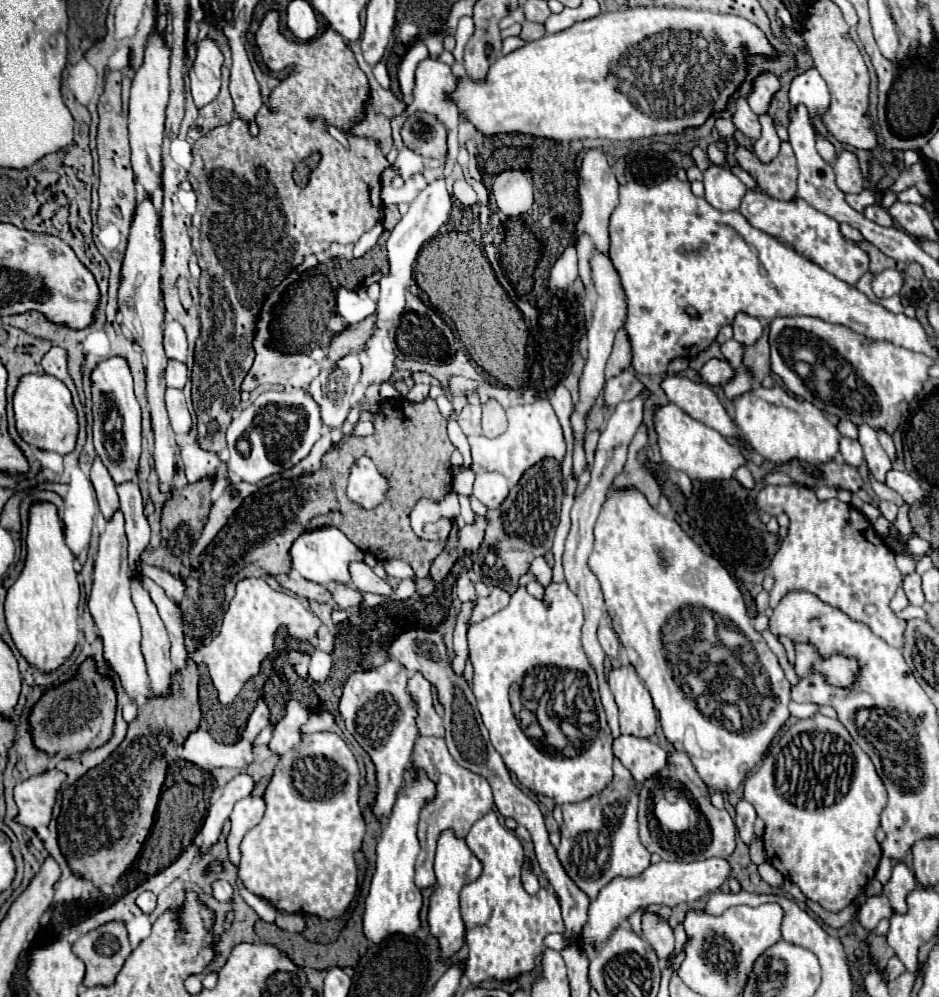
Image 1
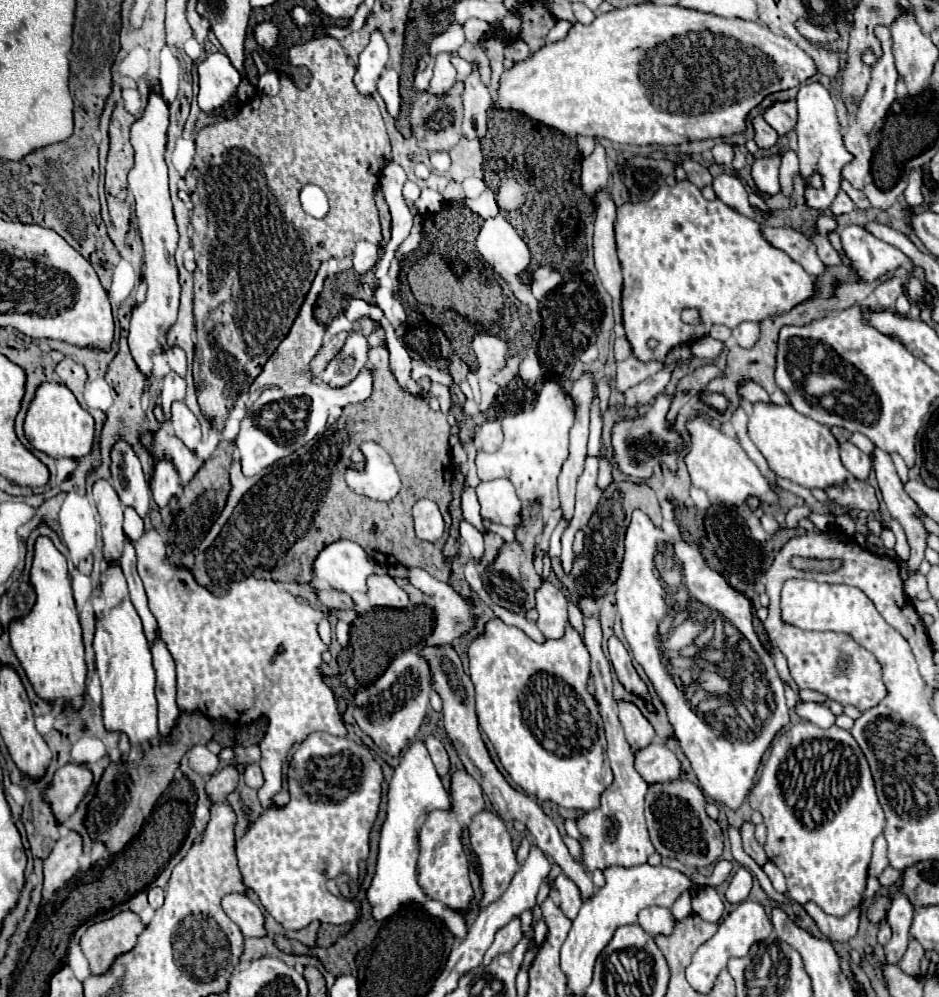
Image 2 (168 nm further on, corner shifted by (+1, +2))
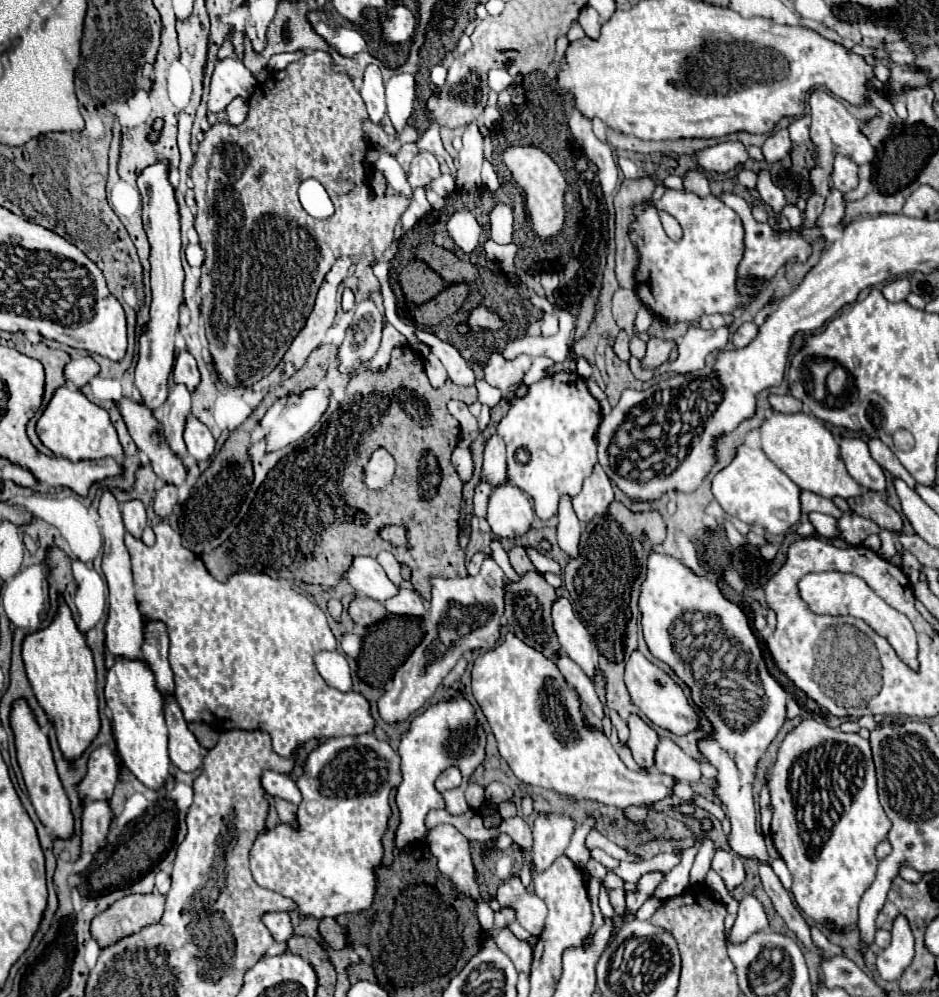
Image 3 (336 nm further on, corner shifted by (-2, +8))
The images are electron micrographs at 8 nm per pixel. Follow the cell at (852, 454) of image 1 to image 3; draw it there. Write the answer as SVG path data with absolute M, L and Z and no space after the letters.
M857 437L841 439L841 459L847 465L849 475L863 487L883 493L885 491L885 475L883 469L869 455L867 443Z

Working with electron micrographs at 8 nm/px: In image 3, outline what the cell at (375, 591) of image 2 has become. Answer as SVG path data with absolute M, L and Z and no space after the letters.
M399 587L399 593L395 597L383 601L383 607L393 615L415 615L415 617L425 615L421 595L407 587Z

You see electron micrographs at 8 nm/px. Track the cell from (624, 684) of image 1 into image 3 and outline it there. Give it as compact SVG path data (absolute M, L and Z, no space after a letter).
M629 715L627 719L631 737L629 737L629 749L633 753L633 759L641 765L641 767L653 767L653 753L655 747L659 743L659 735L655 733L655 729L651 729L639 715Z

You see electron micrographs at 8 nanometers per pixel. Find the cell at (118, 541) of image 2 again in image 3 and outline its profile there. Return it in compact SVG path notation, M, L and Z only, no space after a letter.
M107 489L103 491L101 503L99 503L99 515L101 515L101 529L103 529L103 541L105 541L105 553L103 553L103 573L109 585L109 599L107 599L107 623L105 623L105 641L107 649L117 657L139 657L141 643L143 643L143 631L141 631L141 613L135 601L135 587L131 577L131 565L129 565L129 553L123 543L125 525L121 517L121 507L115 495Z

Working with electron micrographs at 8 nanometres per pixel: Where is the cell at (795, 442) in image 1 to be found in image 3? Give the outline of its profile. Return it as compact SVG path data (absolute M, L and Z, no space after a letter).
M773 411L761 425L761 447L763 453L779 467L791 481L795 481L801 489L813 491L823 497L857 497L861 495L861 485L847 473L845 463L839 457L839 443L831 435L831 431L813 415L805 413L777 413Z

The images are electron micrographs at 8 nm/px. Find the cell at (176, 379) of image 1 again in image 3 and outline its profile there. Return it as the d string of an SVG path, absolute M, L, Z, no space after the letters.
M173 385L169 389L169 397L167 397L167 401L163 403L161 409L163 409L161 425L163 425L163 431L165 431L169 447L179 457L185 457L187 447L183 443L183 425L185 425L187 415L191 413L189 389L185 385Z

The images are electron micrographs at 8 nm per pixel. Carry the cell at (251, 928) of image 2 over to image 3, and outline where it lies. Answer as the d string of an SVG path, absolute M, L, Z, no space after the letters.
M263 913L261 921L267 925L271 937L277 943L283 943L293 935L293 927L291 927L291 921L289 921L287 913Z

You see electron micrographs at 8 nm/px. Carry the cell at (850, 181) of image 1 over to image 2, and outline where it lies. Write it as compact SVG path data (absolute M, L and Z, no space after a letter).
M876 27L876 35L878 35L878 39L882 41L884 55L882 55L880 61L872 67L872 79L870 79L870 83L868 83L868 89L866 89L862 101L860 101L856 121L854 121L854 125L848 127L848 131L846 131L846 135L844 135L844 143L846 143L848 151L852 151L854 161L848 163L848 167L844 167L842 177L848 179L848 181L852 183L852 187L856 187L856 189L862 189L862 187L865 186L866 181L870 178L872 161L872 143L870 143L870 135L872 135L874 129L880 127L880 123L884 121L888 109L892 107L892 103L894 103L894 87L896 87L896 81L898 81L896 67L894 67L894 59L892 59L892 39L890 39L890 29L886 29L886 27Z

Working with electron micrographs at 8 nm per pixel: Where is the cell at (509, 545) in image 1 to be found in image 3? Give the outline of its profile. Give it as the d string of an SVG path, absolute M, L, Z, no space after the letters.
M527 571L519 581L505 583L505 617L507 623L515 629L515 635L523 639L527 645L541 649L547 657L555 659L555 651L559 651L559 643L553 637L551 627L551 603L555 601L555 587L551 587L541 573Z

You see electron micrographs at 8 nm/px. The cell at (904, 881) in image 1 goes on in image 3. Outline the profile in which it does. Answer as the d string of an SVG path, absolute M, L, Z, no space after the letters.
M903 913L893 921L893 939L887 949L877 957L877 971L885 981L895 981L901 977L905 967L913 959L913 933L907 917Z

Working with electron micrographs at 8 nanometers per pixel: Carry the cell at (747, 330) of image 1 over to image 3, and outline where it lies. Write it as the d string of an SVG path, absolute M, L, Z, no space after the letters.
M753 321L743 323L743 325L735 331L735 335L733 335L733 343L735 343L737 347L745 347L745 345L749 345L749 343L753 341L753 337L755 337L757 331L759 331L759 327L757 327Z

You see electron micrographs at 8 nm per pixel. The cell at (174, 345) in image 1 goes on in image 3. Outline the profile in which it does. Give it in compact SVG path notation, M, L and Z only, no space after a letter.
M181 351L175 359L175 367L173 367L173 379L175 383L183 383L187 385L189 391L195 389L195 385L199 383L199 371L197 371L197 363L195 357L189 351Z

